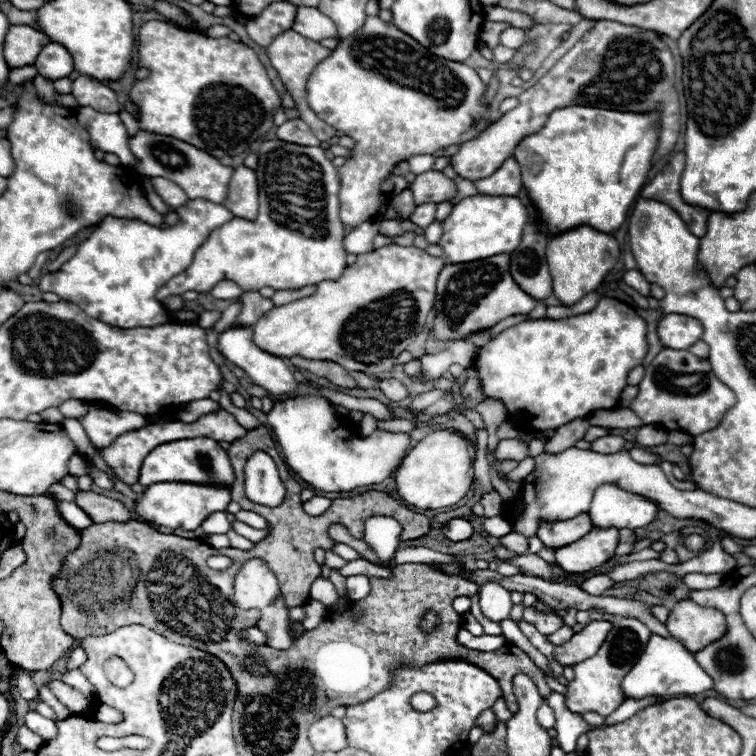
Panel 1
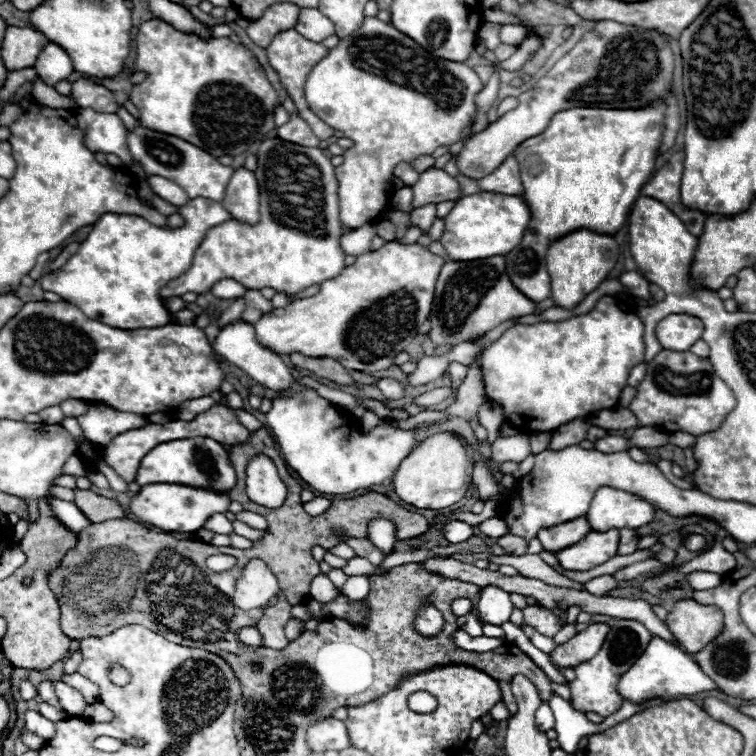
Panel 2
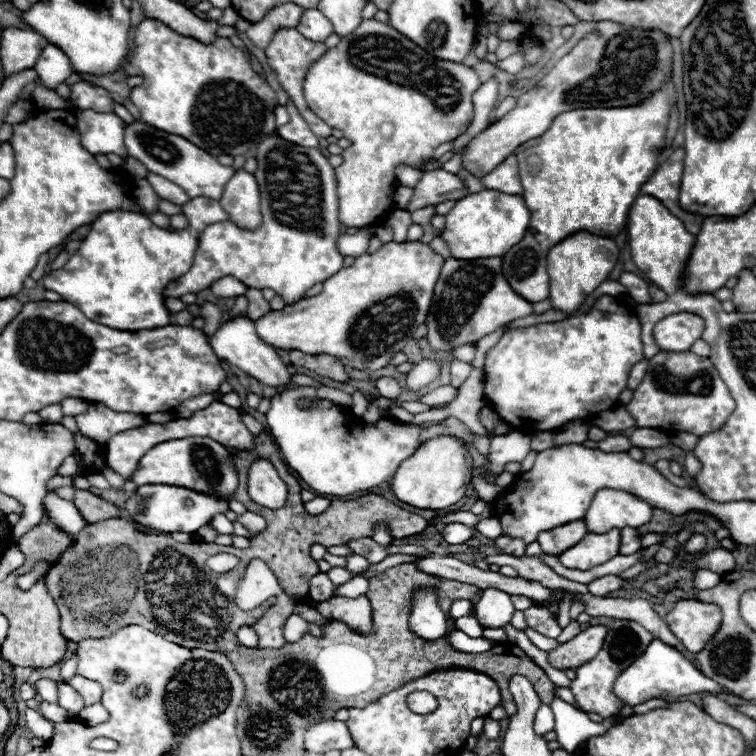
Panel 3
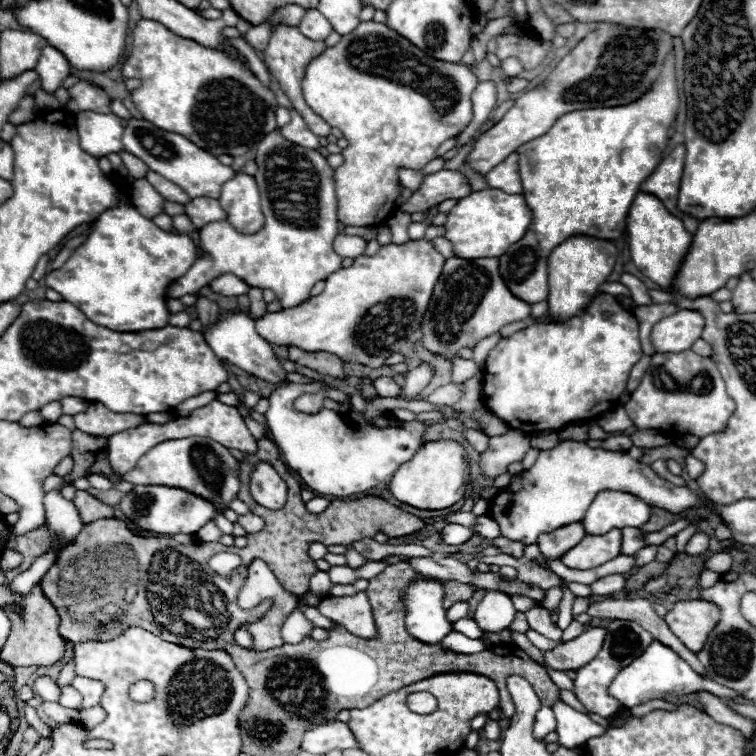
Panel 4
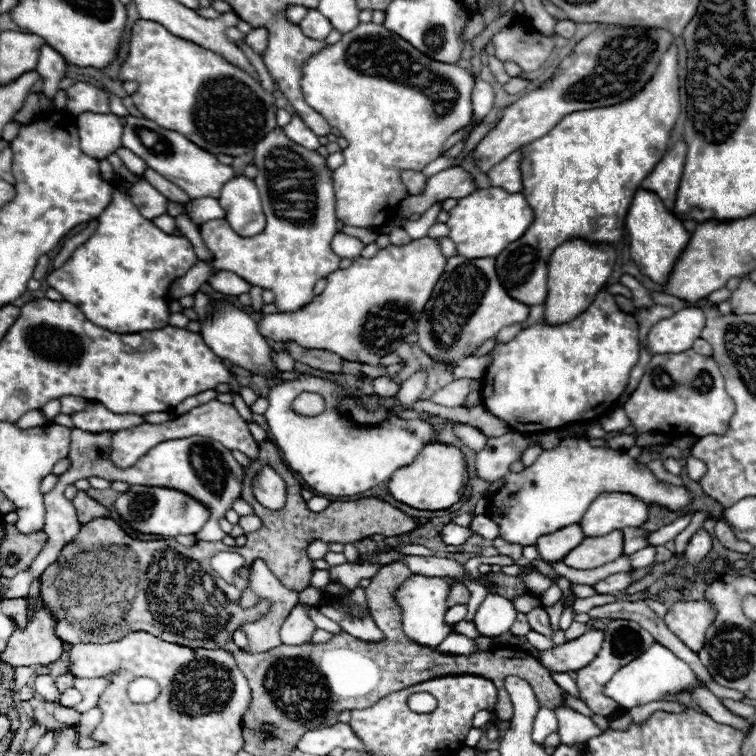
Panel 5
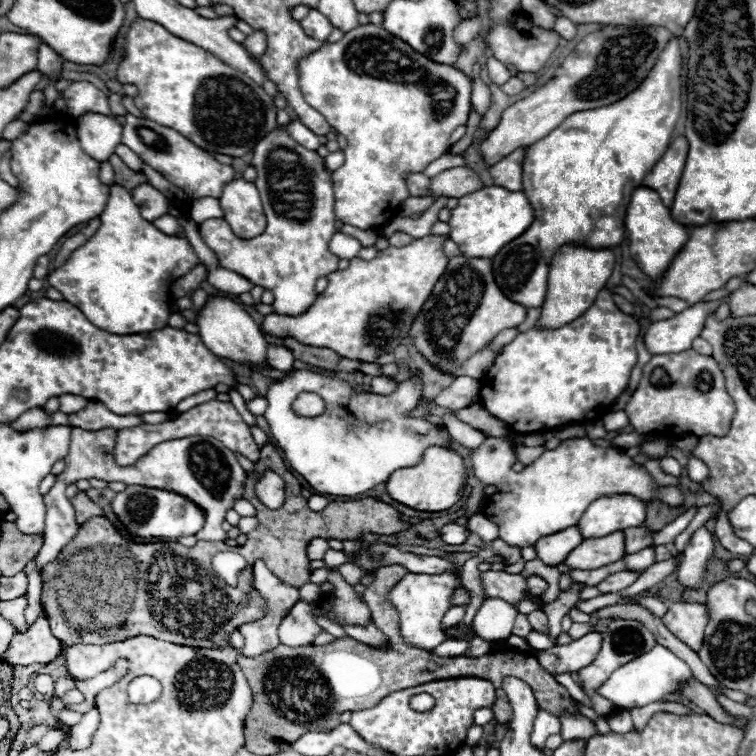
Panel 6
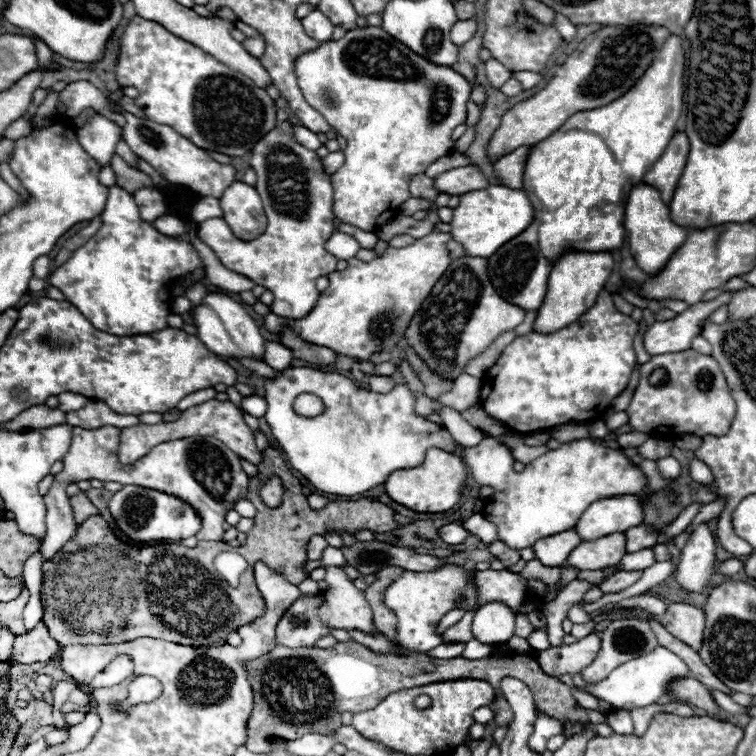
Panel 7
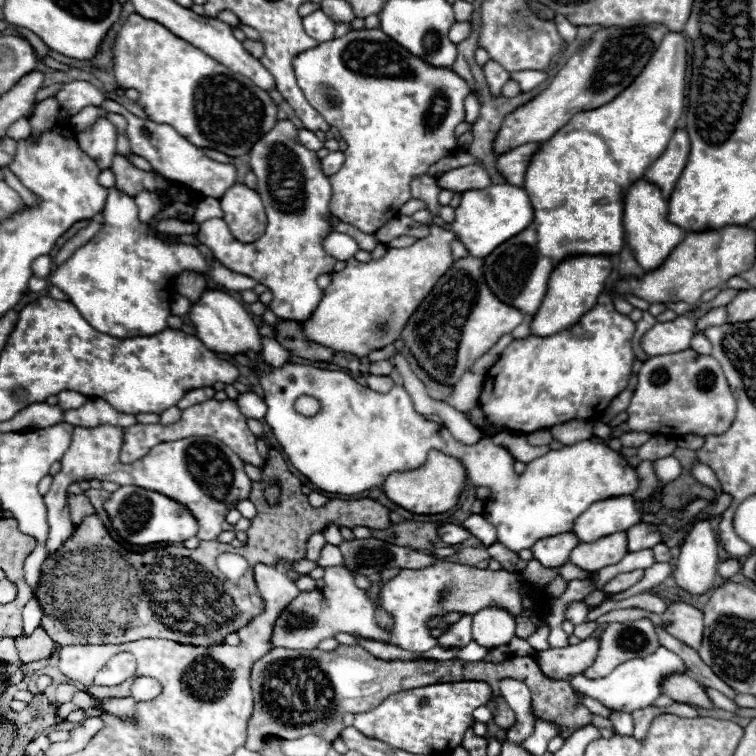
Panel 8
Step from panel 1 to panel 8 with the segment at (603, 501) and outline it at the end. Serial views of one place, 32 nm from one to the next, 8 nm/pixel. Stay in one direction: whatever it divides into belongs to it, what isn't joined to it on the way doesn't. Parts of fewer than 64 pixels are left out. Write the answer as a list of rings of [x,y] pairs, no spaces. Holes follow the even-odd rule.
[[[632,496],[596,502],[584,514],[580,514],[580,518],[576,518],[572,532],[580,542],[594,542],[614,532],[626,532],[630,526],[642,520],[634,502],[636,500]]]

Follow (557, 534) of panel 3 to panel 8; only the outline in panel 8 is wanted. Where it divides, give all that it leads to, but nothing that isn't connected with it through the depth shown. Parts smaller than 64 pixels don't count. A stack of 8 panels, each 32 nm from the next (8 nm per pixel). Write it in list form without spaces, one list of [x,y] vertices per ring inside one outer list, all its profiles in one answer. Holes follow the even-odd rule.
[[[572,532],[558,534],[556,538],[542,538],[536,542],[530,550],[534,554],[534,560],[538,560],[544,568],[560,568],[568,562],[570,552],[578,546],[578,538],[574,538]]]

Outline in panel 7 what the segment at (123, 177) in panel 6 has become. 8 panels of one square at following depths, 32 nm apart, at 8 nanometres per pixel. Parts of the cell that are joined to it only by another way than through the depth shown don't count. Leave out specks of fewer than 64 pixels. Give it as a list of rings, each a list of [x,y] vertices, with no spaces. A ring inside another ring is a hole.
[[[114,154],[114,158],[112,158],[112,170],[114,170],[114,174],[116,174],[116,186],[120,186],[120,188],[124,188],[126,192],[130,192],[130,194],[134,194],[138,188],[142,188],[142,186],[148,186],[148,188],[156,188],[154,186],[154,182],[152,182],[152,178],[146,174],[146,172],[142,172],[142,170],[138,170],[138,168],[132,168],[132,166],[128,166],[126,164],[126,160],[124,158],[120,158],[118,154]]]

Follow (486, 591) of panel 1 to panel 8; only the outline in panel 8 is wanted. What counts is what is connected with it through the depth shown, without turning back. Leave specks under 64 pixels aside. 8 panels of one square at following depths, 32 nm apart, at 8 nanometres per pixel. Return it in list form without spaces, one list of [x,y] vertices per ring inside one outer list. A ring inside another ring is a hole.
[[[496,606],[480,610],[480,614],[472,618],[472,638],[488,650],[506,646],[514,638],[516,630],[516,624],[512,620],[514,618],[510,614],[504,614],[504,610]]]

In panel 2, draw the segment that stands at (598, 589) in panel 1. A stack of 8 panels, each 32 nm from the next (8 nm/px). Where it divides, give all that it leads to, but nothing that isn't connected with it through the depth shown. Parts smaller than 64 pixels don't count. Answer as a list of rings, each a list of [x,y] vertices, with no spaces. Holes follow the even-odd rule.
[[[598,576],[598,578],[590,580],[590,582],[586,582],[584,586],[586,586],[586,590],[588,590],[590,594],[594,594],[594,596],[604,596],[606,592],[618,588],[618,580],[616,580],[614,576]]]

